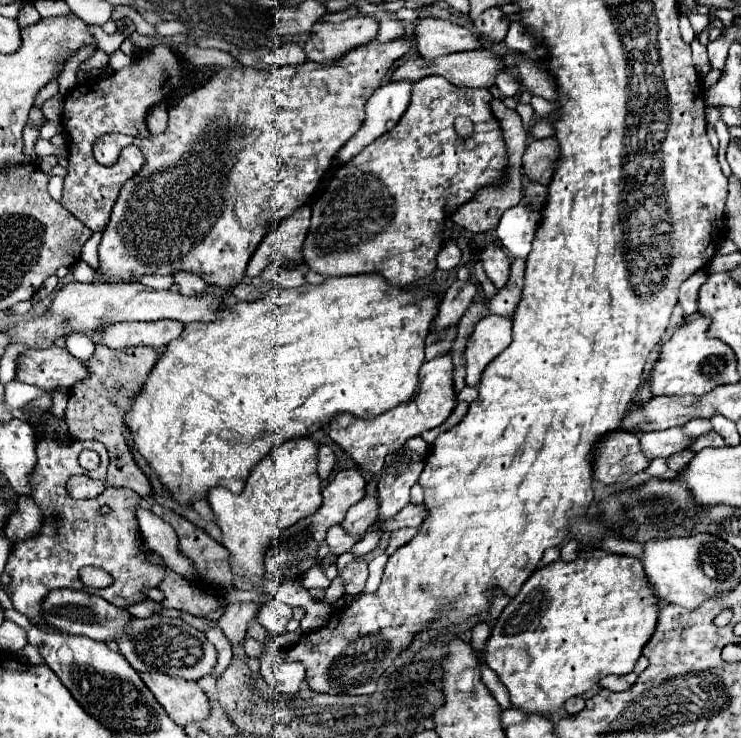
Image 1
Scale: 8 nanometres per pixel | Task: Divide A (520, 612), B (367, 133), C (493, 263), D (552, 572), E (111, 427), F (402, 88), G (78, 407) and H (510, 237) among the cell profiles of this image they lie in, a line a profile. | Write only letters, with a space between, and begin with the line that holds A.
A D
B F
C
E G
H

